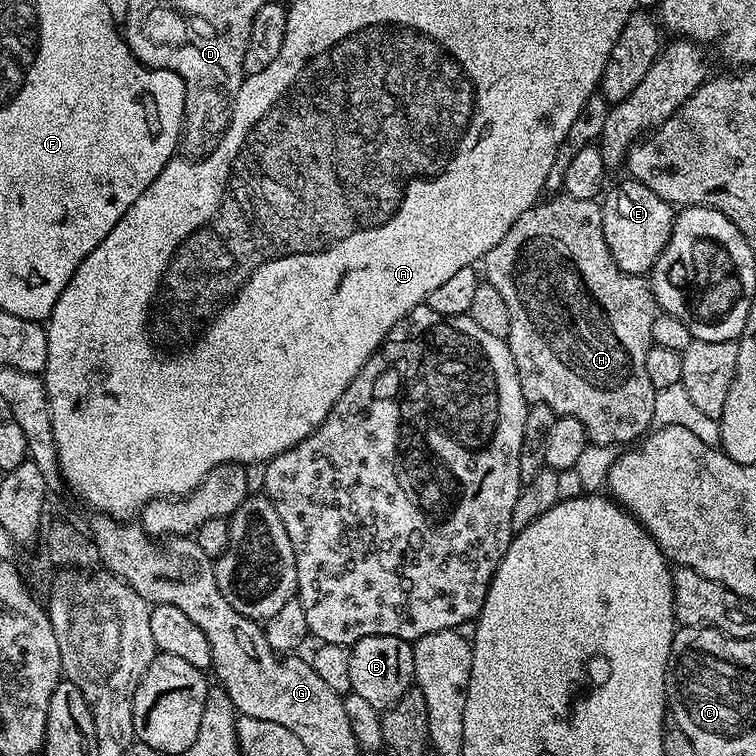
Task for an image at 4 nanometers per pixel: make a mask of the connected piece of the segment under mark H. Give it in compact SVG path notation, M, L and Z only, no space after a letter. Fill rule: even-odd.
M556 194L548 199L552 200L541 199L533 204L530 210L523 212L518 218L518 222L514 222L514 226L510 226L510 230L506 230L506 238L502 238L502 242L498 242L498 246L494 246L494 250L486 253L482 261L482 276L487 284L494 286L494 290L498 290L498 294L502 294L502 298L506 302L510 314L508 349L516 363L518 382L522 386L522 394L528 403L550 406L550 410L554 410L557 416L578 418L578 422L582 422L582 426L586 426L586 434L591 443L628 446L639 441L654 424L652 416L658 390L654 386L650 386L650 378L646 375L646 354L653 346L654 318L658 314L652 286L644 276L626 274L614 262L610 248L606 246L606 238L602 234L602 210L596 200L570 198L563 194Z

